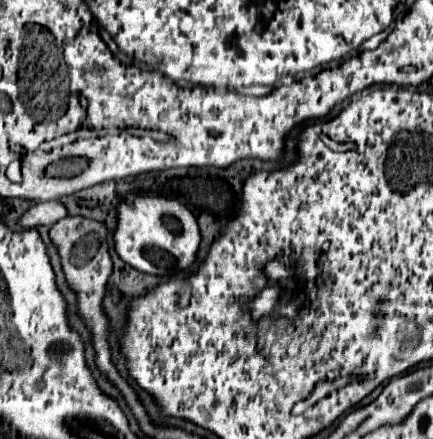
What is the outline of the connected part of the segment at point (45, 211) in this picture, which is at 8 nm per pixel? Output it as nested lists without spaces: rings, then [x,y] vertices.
[[[59,200],[39,202],[39,204],[33,204],[33,206],[21,216],[21,226],[25,226],[25,228],[53,226],[55,222],[59,222],[59,220],[65,218],[65,216],[67,216],[67,208],[65,208],[65,204],[61,204]]]

